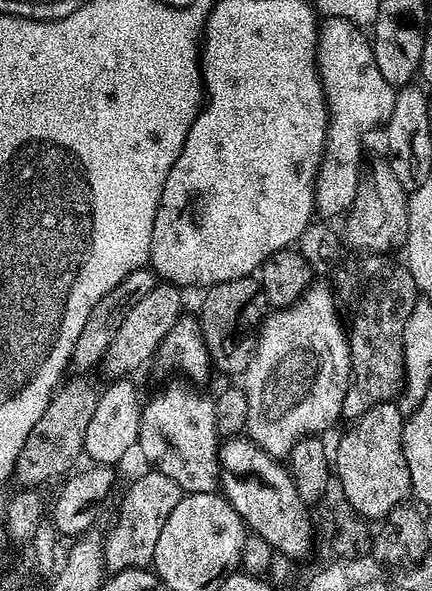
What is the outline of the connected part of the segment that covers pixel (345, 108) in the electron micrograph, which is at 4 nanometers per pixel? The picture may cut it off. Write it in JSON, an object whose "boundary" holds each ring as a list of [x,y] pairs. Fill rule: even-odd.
{"boundary":[[[327,17],[319,26],[316,41],[316,66],[319,67],[320,82],[323,84],[323,93],[327,99],[329,123],[327,141],[324,144],[323,158],[320,160],[319,171],[315,181],[316,210],[321,218],[341,218],[345,216],[353,205],[357,195],[358,185],[362,180],[360,173],[360,159],[362,157],[362,143],[364,137],[376,127],[387,124],[394,111],[397,90],[387,83],[378,71],[371,42],[362,35],[363,30],[352,21],[341,17]]]}

